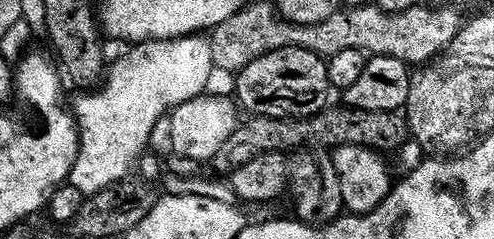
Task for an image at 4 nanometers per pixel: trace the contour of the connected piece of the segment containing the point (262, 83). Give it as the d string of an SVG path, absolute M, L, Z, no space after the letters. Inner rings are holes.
M286 48L250 63L236 77L239 105L251 115L280 120L309 119L329 107L333 85L325 57L307 49Z

